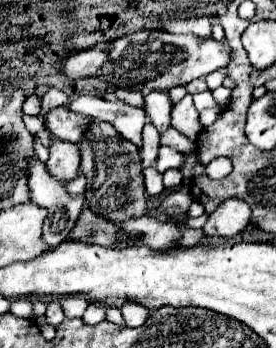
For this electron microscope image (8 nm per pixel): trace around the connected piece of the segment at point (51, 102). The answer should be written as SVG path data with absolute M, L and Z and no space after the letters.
M49 88L49 92L41 98L41 116L45 116L47 112L51 112L53 108L59 108L59 106L65 106L69 102L67 94L57 90L57 88Z

